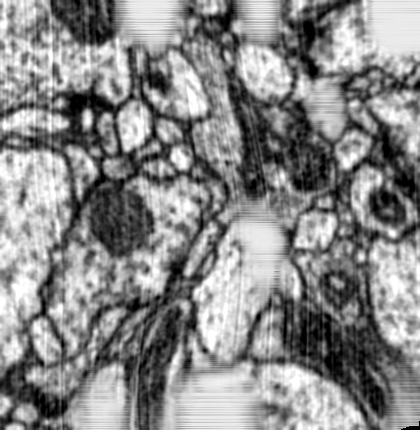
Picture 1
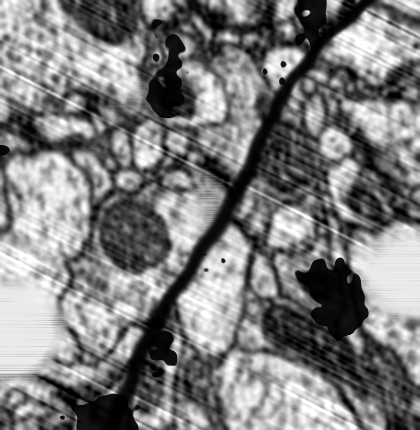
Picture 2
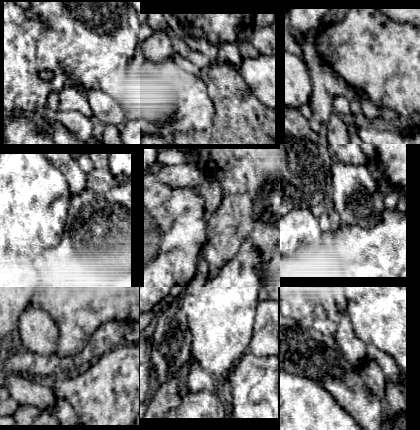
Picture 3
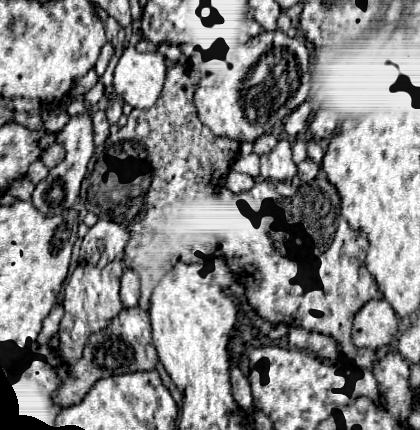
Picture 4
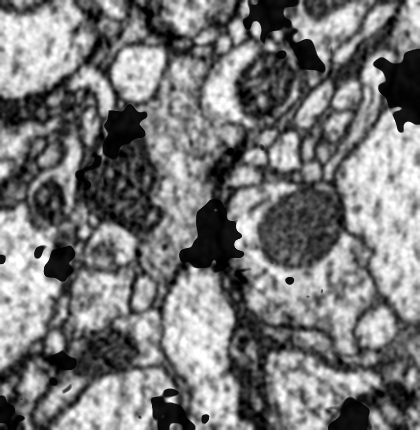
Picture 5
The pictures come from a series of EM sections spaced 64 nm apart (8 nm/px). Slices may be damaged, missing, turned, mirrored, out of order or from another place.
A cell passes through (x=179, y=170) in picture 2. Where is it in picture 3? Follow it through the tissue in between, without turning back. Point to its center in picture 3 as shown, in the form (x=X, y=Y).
(x=187, y=175)

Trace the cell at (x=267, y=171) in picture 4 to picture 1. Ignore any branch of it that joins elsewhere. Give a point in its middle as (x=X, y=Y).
(x=136, y=120)

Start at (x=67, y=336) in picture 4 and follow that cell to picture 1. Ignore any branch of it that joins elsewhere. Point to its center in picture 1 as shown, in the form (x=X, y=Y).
(x=330, y=279)

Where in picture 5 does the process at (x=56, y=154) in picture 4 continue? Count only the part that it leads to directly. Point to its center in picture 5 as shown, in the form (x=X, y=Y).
(x=48, y=158)

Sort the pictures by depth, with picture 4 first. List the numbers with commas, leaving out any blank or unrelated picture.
4, 5, 3, 2, 1

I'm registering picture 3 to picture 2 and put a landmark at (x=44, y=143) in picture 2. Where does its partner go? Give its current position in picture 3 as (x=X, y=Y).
(x=35, y=138)

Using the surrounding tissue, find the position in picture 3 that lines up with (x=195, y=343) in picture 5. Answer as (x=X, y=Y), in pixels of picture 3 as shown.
(x=220, y=333)

